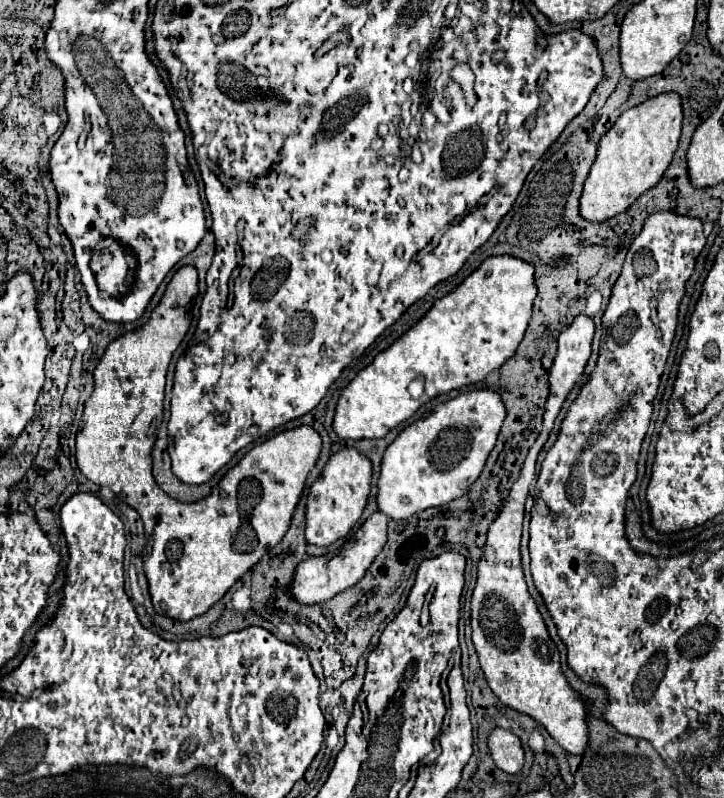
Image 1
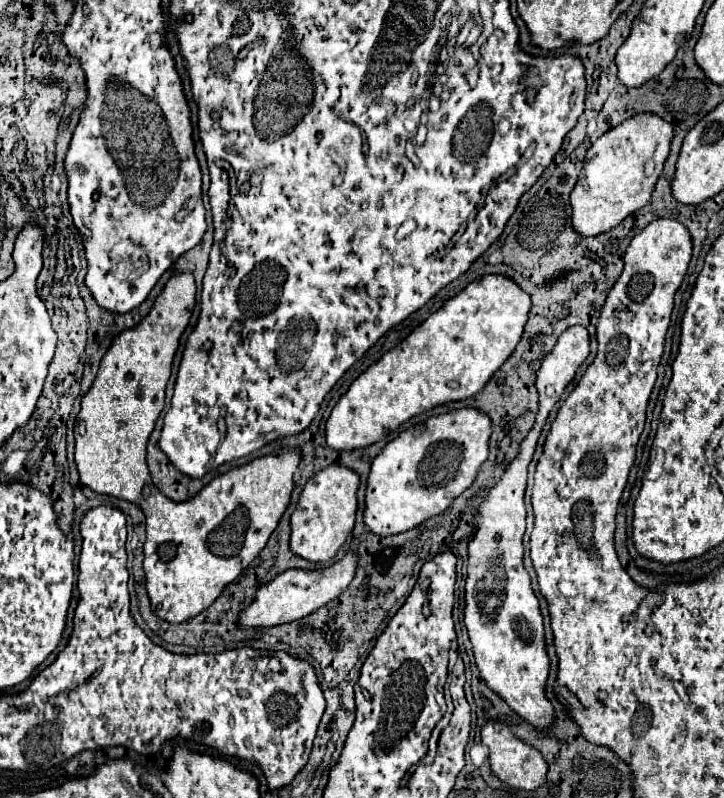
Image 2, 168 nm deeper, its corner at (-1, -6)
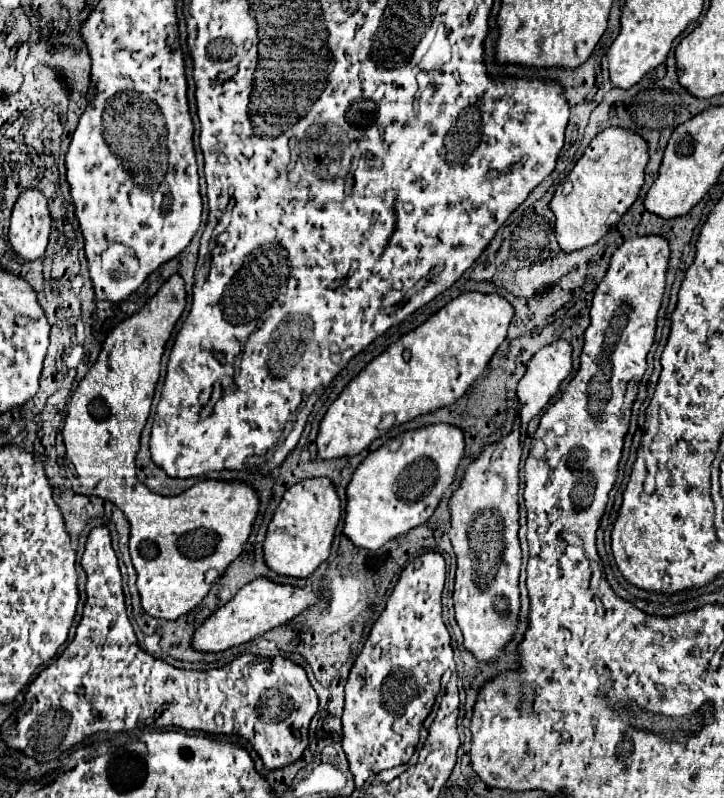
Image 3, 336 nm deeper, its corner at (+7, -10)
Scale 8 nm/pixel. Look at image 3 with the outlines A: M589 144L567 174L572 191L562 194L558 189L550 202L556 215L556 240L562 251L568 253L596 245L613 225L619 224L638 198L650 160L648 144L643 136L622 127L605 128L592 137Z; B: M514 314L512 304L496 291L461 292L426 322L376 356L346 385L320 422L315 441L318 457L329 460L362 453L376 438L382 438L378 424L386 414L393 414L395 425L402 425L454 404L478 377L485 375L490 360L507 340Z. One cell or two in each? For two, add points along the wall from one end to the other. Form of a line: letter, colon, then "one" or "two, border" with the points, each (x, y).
A: one
B: one

